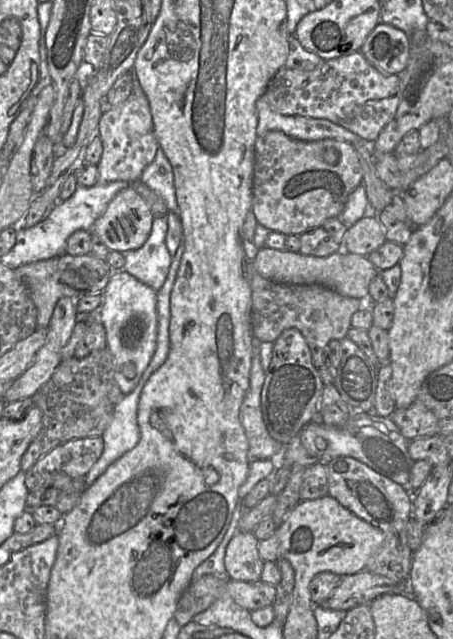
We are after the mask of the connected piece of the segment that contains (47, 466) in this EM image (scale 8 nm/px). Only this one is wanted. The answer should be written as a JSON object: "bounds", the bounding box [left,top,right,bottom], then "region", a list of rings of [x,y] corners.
{"bounds":[26,436,103,491],"region":[[[102,436],[74,439],[58,445],[26,471],[28,491],[39,490],[56,473],[65,473],[73,478],[84,477],[103,449]]]}

